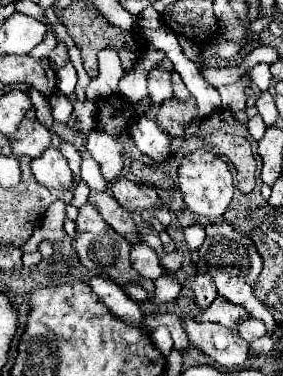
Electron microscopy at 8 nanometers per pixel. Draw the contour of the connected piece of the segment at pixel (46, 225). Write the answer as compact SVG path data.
M63 202L51 204L51 208L43 214L41 222L37 224L33 236L23 246L23 252L35 252L41 240L61 242L67 236L67 232L63 230L63 222L65 222L65 204Z

